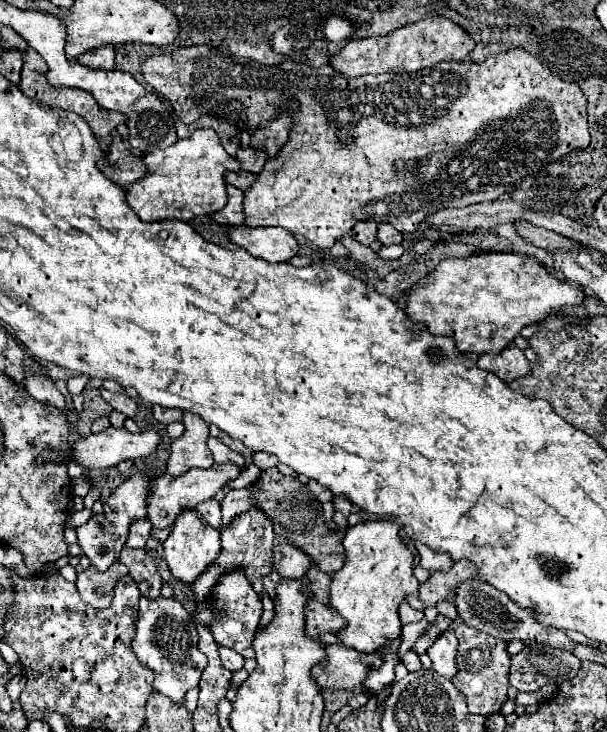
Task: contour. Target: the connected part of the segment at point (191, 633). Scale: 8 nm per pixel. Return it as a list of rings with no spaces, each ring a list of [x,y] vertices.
[[[166,597],[140,599],[132,651],[136,653],[142,667],[154,671],[154,691],[166,695],[176,703],[182,703],[186,691],[198,685],[206,665],[206,657],[198,649],[198,633],[196,625],[192,623],[192,615],[178,601]]]

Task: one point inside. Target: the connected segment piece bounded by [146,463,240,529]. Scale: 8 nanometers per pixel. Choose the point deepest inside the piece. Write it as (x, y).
(169, 496)

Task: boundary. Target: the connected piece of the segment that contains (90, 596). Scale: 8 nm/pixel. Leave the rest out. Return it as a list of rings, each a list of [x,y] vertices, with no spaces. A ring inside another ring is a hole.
[[[116,561],[116,565],[112,565],[112,569],[108,569],[104,573],[100,573],[98,569],[92,569],[92,567],[78,573],[76,587],[80,591],[82,601],[96,609],[110,607],[114,597],[114,587],[120,581],[120,577],[124,577],[126,573],[128,573],[128,569],[124,569],[124,565],[120,561]]]

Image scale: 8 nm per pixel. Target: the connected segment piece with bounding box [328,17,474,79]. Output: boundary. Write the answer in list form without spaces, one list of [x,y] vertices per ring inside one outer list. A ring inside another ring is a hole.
[[[426,17],[384,37],[352,39],[338,55],[330,57],[328,63],[336,73],[354,79],[362,75],[380,73],[414,73],[424,67],[432,67],[440,61],[464,61],[472,49],[474,41],[456,23],[448,21],[446,17]]]

